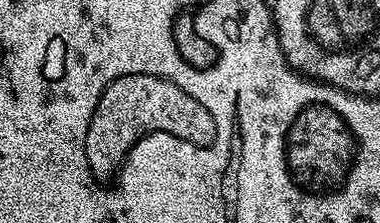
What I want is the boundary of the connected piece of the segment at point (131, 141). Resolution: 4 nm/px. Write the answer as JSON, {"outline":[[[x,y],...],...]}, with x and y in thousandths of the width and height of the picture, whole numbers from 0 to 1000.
{"outline":[[[408,336],[313,341],[279,381],[226,578],[226,731],[253,807],[271,812],[311,771],[347,655],[387,601],[455,605],[518,655],[555,650],[568,552],[518,444],[450,359]]]}

